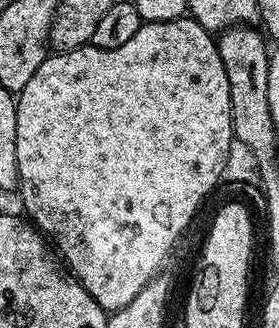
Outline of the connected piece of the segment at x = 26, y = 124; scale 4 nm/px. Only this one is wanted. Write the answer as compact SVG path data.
M191 16L164 22L144 22L143 26L121 48L106 50L93 45L76 50L52 53L29 76L29 84L18 91L17 101L17 168L19 188L17 197L23 201L22 213L33 223L40 234L55 241L54 249L61 255L66 269L78 278L101 304L101 308L114 312L125 308L141 288L160 273L167 262L171 249L179 242L179 237L187 230L187 225L195 218L199 205L211 194L211 189L224 177L227 157L233 139L229 79L222 64L219 48L213 34Z

